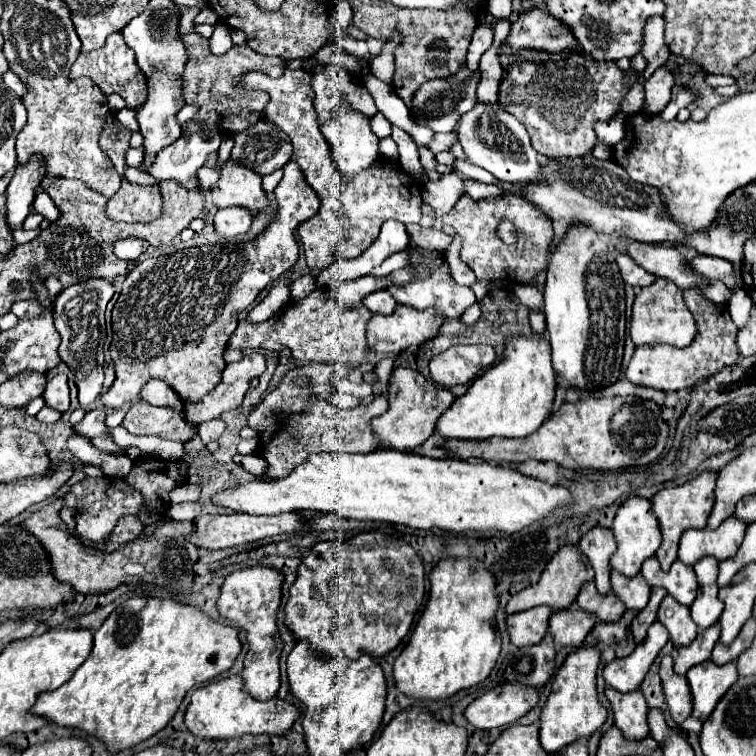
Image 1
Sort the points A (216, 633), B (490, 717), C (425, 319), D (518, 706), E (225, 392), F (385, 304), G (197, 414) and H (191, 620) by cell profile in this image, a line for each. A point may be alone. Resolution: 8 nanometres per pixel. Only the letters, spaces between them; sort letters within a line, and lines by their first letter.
A H
B D
C
E G
F

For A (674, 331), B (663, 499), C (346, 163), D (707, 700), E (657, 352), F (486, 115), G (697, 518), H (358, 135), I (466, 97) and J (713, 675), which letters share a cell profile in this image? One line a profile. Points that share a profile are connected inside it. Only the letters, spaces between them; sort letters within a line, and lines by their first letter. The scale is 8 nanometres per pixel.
A
B G
C H
D J
E
F
I

